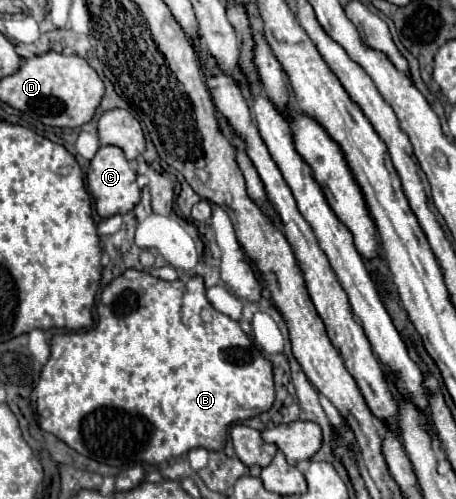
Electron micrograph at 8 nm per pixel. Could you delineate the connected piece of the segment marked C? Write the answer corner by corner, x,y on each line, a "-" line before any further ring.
106,145
100,147
90,161
90,171
88,171
88,187
96,203
96,213
106,219
112,215
124,215
132,211
138,201
140,201
140,189
136,185
136,173
132,171
128,159
124,157
124,151
116,145

